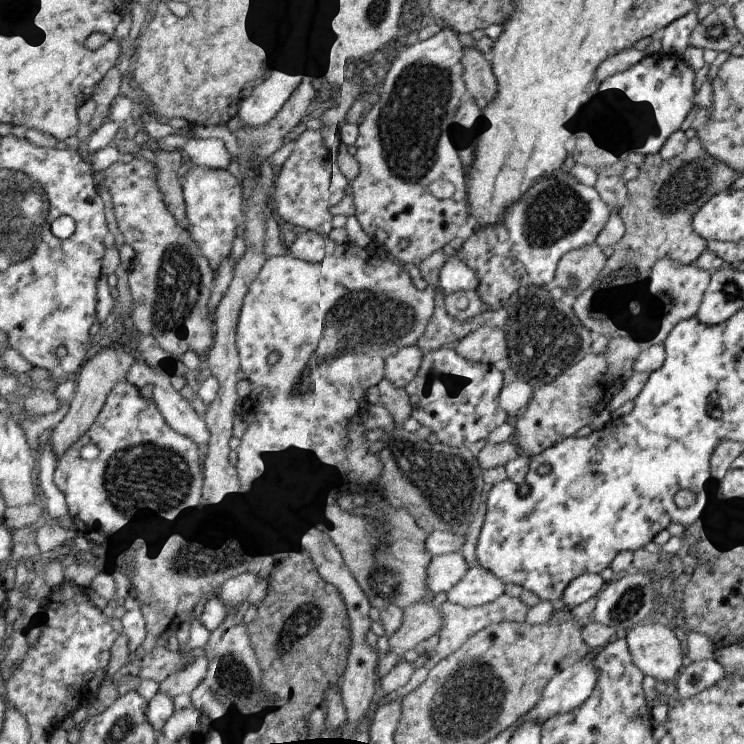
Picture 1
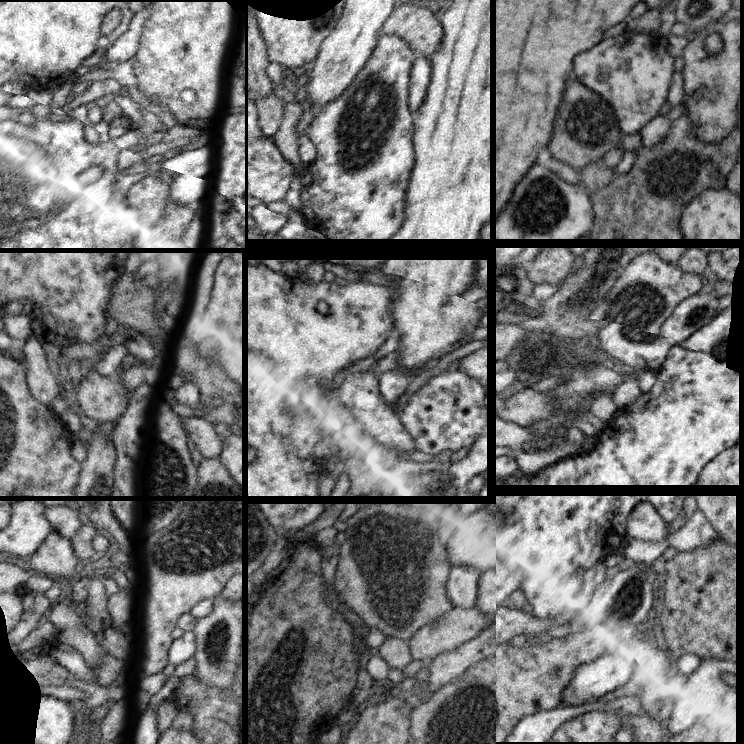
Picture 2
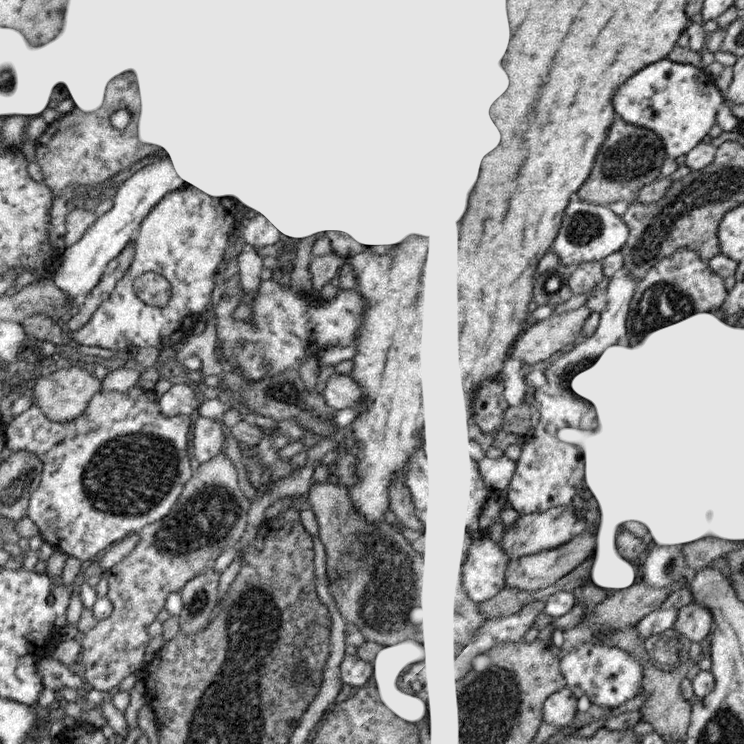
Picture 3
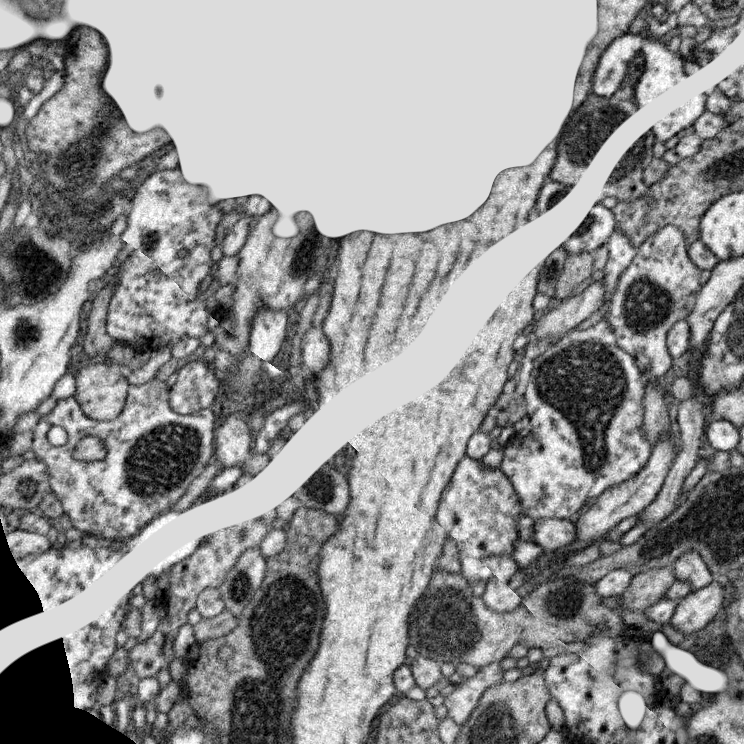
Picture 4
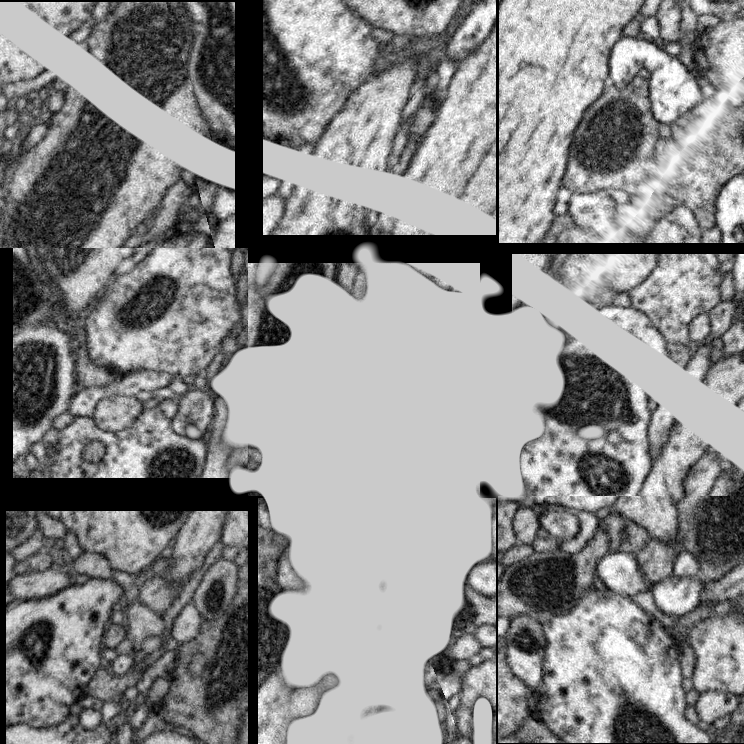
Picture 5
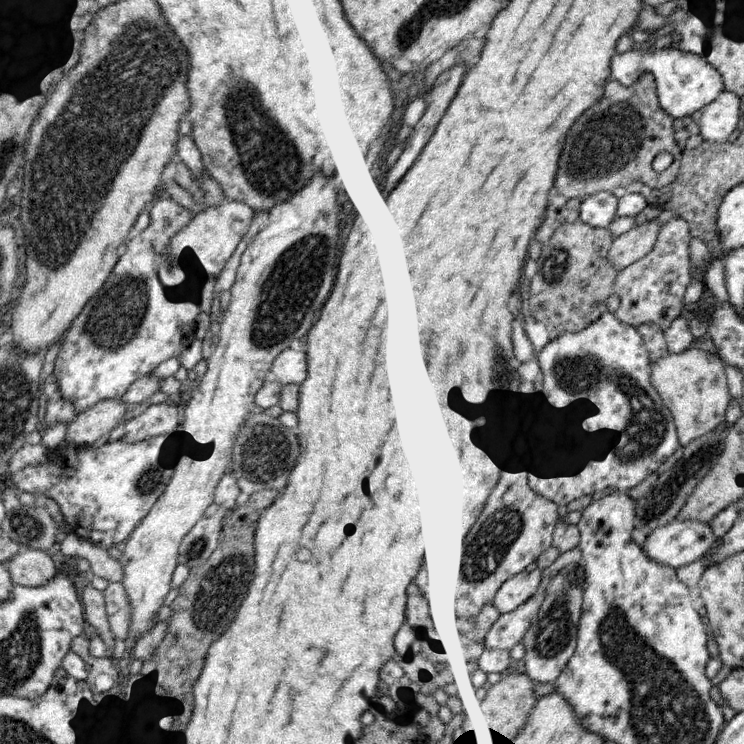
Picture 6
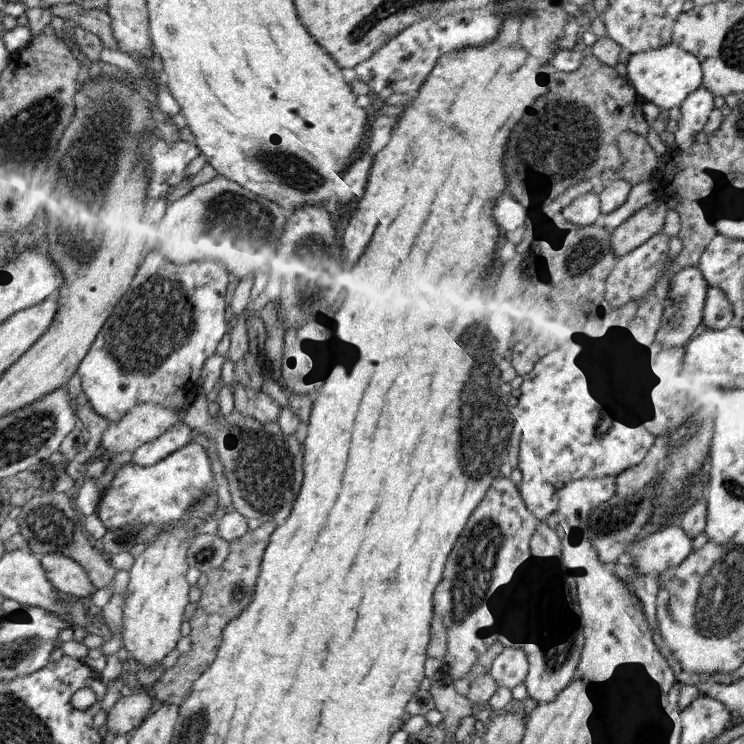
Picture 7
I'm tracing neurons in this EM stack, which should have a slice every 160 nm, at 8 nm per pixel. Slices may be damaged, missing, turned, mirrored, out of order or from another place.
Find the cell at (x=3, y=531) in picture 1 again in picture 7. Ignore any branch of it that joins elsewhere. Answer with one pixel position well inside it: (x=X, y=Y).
(x=63, y=572)

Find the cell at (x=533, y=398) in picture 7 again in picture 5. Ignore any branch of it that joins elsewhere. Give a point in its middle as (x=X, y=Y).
(x=555, y=460)

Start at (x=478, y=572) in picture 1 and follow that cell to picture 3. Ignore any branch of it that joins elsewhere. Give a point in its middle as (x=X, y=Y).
(x=534, y=572)

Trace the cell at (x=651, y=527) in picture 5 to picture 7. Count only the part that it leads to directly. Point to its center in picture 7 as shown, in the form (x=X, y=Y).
(x=660, y=400)

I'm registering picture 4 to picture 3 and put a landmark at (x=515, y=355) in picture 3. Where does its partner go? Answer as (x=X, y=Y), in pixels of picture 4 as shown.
(x=510, y=356)

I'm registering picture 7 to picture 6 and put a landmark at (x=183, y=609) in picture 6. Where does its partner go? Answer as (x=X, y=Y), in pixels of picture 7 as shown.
(x=200, y=618)

